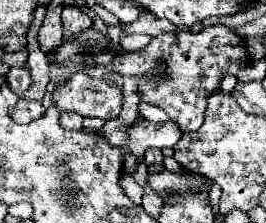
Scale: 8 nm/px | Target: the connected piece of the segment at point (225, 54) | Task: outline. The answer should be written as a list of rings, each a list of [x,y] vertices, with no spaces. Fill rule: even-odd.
[[[211,25],[211,27],[203,27],[199,33],[177,31],[177,33],[153,37],[151,43],[139,51],[119,51],[117,57],[107,67],[109,71],[121,77],[145,77],[153,73],[155,67],[161,63],[163,67],[161,73],[167,79],[139,81],[137,91],[141,93],[141,101],[161,107],[171,117],[171,121],[175,121],[179,113],[187,113],[187,125],[179,125],[179,127],[183,133],[191,133],[201,127],[203,113],[205,113],[205,109],[191,109],[191,105],[207,105],[211,91],[219,89],[219,79],[223,79],[225,73],[237,75],[237,71],[247,65],[247,59],[249,57],[241,37],[237,37],[225,25]],[[195,113],[199,113],[199,117],[195,117]]]

